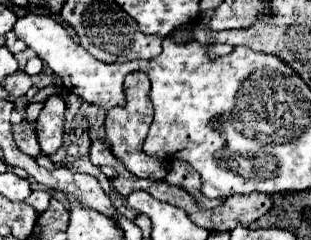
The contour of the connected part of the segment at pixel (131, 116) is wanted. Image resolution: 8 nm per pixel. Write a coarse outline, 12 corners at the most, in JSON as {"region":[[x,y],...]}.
{"region":[[126,76],[124,108],[106,116],[112,154],[138,178],[164,180],[142,152],[152,122],[150,80]]}

